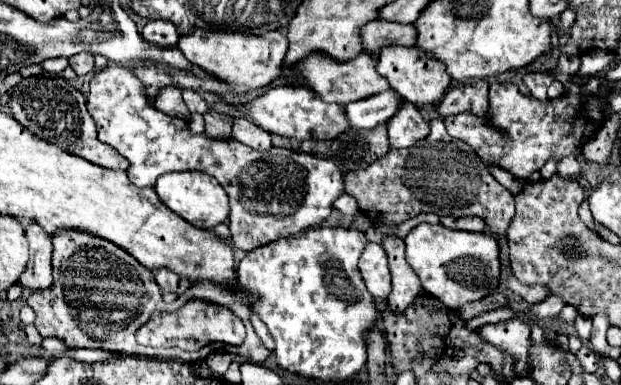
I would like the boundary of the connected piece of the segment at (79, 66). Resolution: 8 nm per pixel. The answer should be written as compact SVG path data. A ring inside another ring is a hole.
M78 53L70 57L70 67L76 71L76 75L86 75L94 71L94 55L92 53Z

